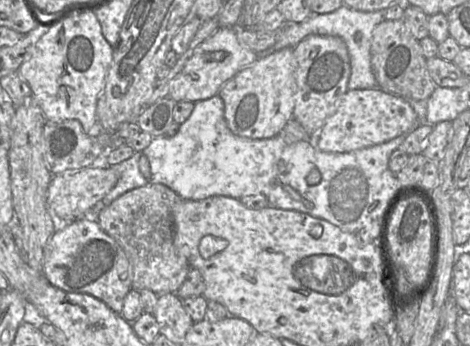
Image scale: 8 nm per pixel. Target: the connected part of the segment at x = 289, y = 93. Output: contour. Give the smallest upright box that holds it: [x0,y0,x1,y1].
[218,47,296,139]

